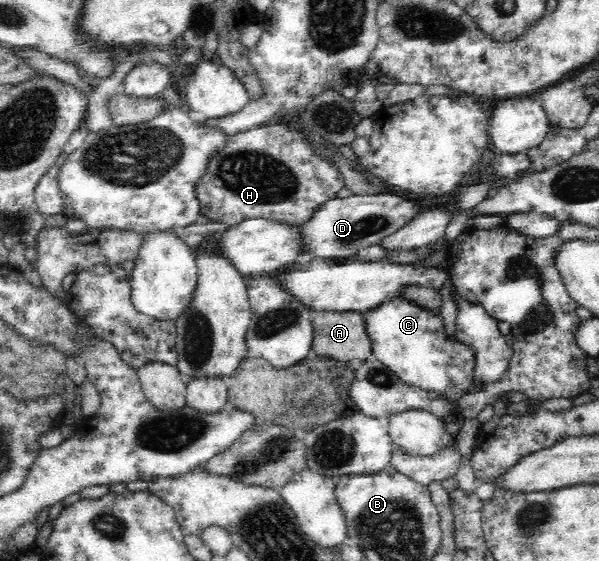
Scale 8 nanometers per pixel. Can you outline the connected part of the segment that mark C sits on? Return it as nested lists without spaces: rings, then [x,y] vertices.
[[[398,297],[388,300],[380,307],[371,309],[367,316],[367,332],[373,343],[373,358],[387,365],[404,383],[432,392],[433,399],[444,401],[448,407],[457,409],[458,400],[473,391],[480,390],[481,385],[475,377],[476,352],[474,346],[460,341],[454,331],[447,331],[441,311],[428,305],[418,305],[418,301]]]

